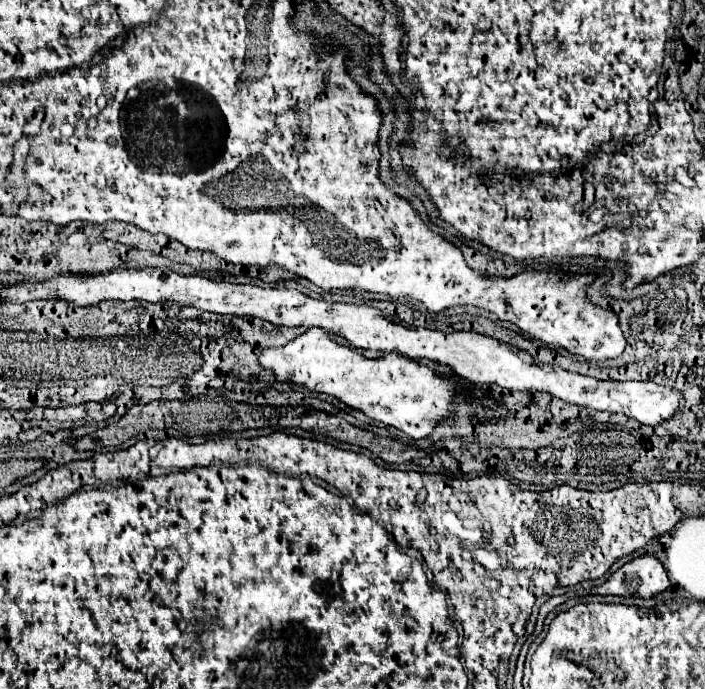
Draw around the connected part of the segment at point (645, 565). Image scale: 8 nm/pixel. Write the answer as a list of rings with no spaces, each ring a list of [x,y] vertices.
[[[641,556],[621,566],[603,586],[601,594],[651,598],[669,588],[663,564],[655,556]]]

